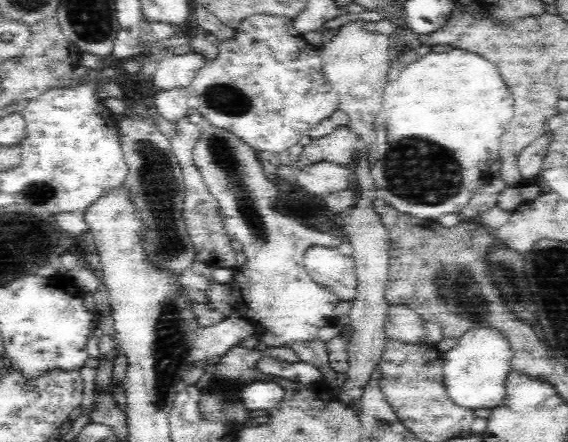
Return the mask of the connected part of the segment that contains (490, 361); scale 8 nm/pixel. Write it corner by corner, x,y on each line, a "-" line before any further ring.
480,323
476,327
470,327
460,335
458,345
448,353
444,353
442,357
444,357
446,391
458,407
478,411
502,405
502,401
506,399
506,381
510,373
516,371
512,367
514,351
502,329
498,329
492,323

